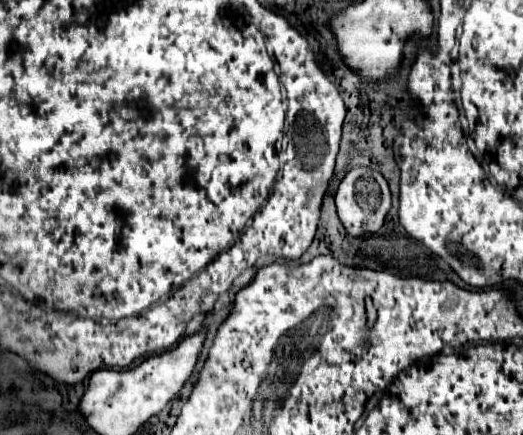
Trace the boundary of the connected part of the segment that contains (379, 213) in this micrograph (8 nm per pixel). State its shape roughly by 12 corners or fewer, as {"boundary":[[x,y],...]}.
{"boundary":[[349,170],[335,194],[351,236],[373,234],[391,210],[377,170]]}

